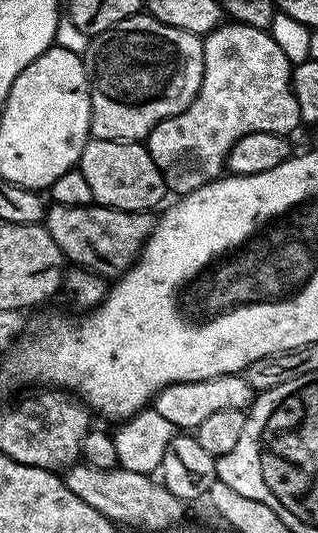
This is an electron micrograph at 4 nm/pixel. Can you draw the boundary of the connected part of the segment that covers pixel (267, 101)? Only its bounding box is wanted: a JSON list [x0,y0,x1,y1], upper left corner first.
[144,22,302,198]

